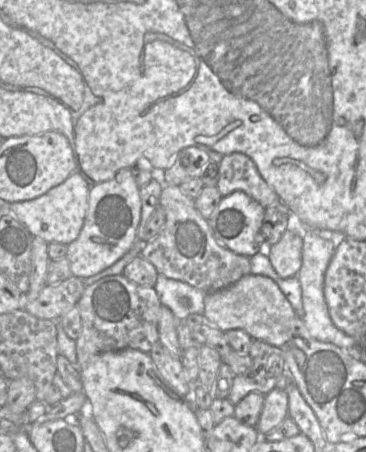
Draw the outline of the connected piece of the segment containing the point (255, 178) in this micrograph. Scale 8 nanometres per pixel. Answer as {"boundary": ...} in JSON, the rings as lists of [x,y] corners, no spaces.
{"boundary":[[[242,153],[223,156],[219,163],[219,180],[216,188],[222,197],[242,191],[265,209],[276,202],[282,202],[262,179],[254,162]]]}

